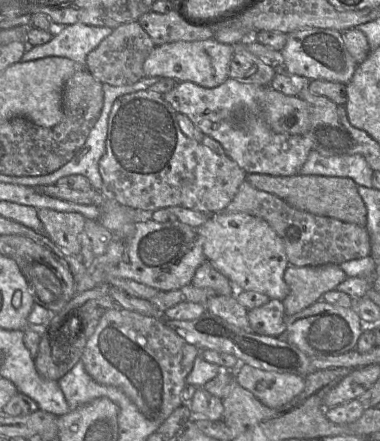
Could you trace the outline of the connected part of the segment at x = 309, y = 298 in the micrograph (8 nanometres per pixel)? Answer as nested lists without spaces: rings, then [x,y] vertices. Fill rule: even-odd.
[[[335,264],[302,267],[289,265],[284,273],[289,293],[282,301],[286,316],[292,316],[322,300],[324,293],[336,290],[347,277],[340,266]]]

